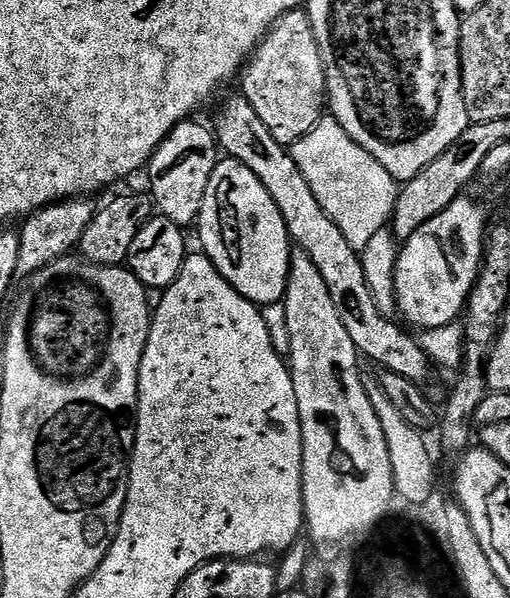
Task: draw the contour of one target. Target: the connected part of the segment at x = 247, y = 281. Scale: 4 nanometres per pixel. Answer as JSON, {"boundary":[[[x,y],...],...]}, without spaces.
{"boundary":[[[223,159],[216,165],[205,191],[205,203],[201,203],[197,228],[203,252],[242,297],[260,307],[282,302],[289,283],[293,242],[273,195],[265,191],[265,183],[245,163]]]}

